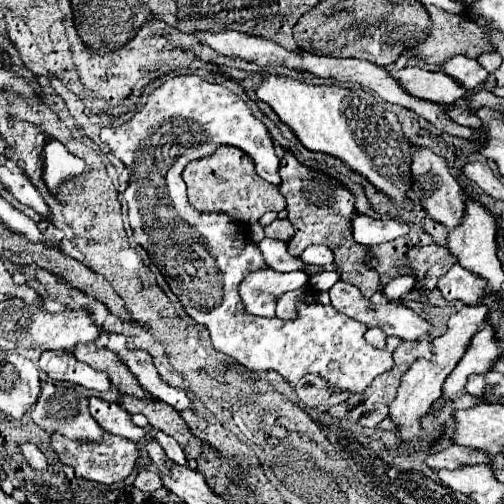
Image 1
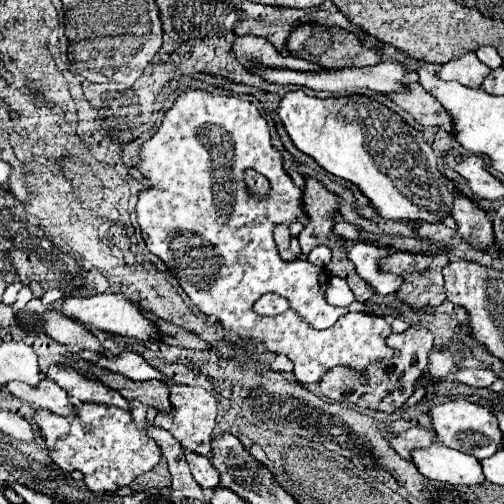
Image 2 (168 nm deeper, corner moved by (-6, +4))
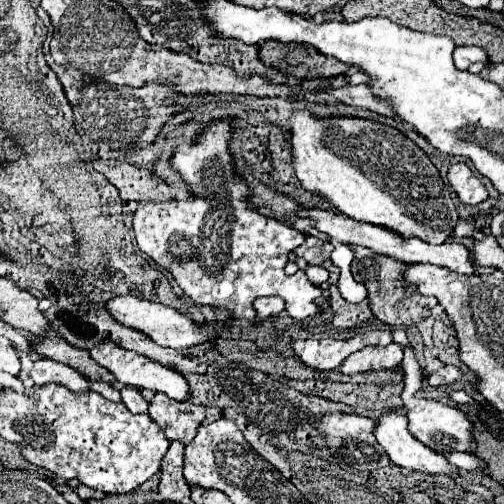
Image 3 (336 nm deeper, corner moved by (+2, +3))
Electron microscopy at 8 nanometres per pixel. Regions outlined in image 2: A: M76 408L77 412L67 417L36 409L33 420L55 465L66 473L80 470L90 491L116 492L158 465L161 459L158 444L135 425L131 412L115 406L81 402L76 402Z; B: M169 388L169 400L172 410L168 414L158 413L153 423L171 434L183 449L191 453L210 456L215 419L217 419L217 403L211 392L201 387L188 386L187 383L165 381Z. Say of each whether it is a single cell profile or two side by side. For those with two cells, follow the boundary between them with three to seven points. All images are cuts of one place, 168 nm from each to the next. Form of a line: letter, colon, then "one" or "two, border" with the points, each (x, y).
A: one
B: one

